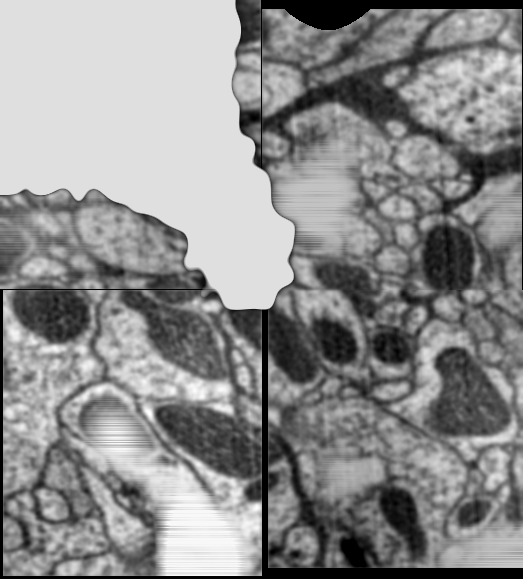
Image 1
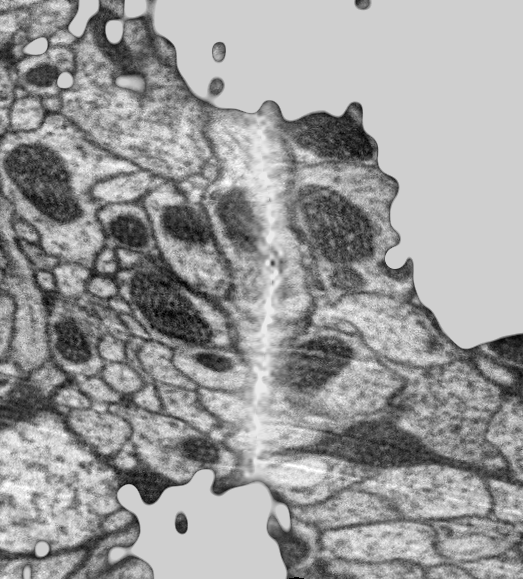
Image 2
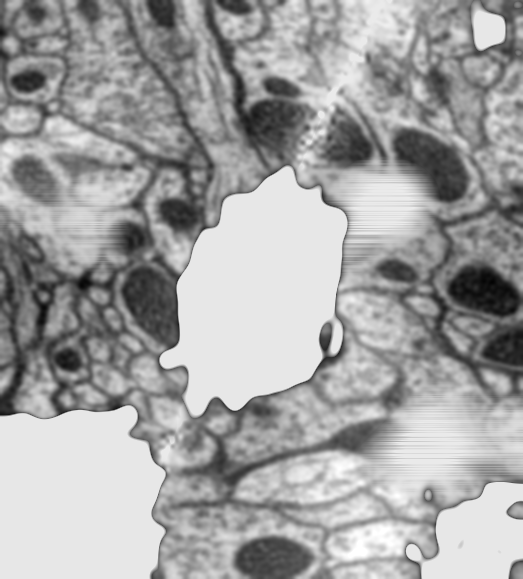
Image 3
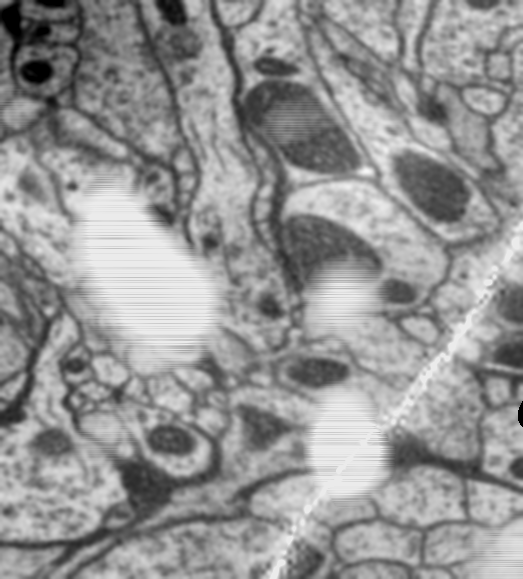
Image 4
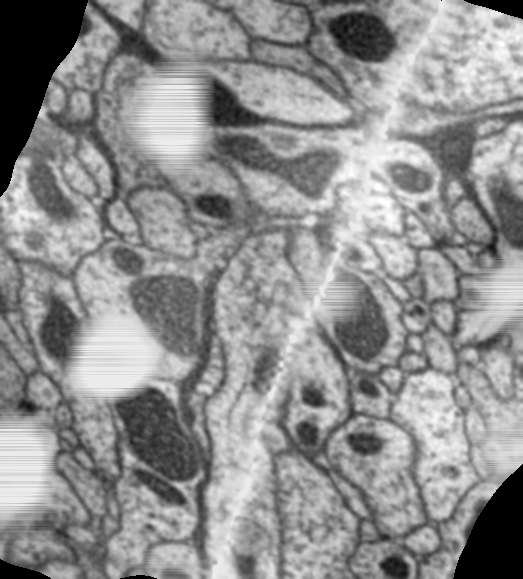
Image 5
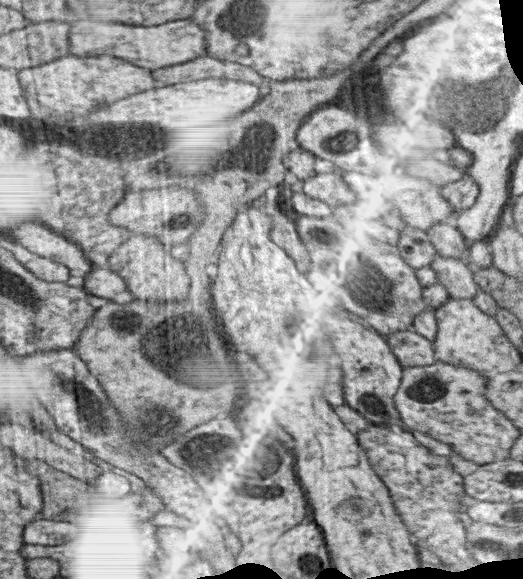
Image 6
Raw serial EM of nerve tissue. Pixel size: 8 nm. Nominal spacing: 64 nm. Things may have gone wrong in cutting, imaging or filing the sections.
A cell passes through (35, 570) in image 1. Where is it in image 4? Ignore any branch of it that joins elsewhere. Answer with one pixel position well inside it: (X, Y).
(467, 24)

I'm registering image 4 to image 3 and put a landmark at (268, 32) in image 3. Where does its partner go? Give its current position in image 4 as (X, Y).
(260, 12)

